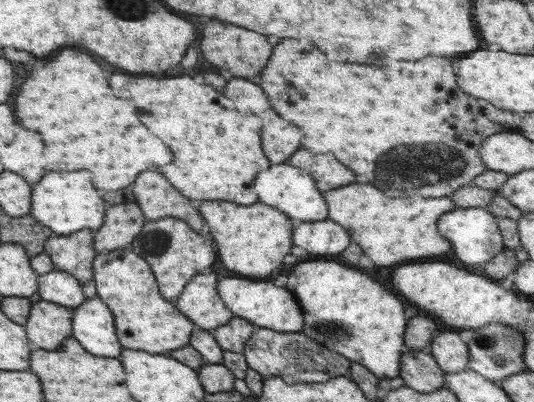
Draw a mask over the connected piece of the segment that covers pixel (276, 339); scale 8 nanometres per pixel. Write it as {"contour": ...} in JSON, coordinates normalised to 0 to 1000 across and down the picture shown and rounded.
{"contour":[[[478,813],[461,843],[457,871],[463,908],[494,938],[521,935],[539,955],[605,953],[635,935],[650,938],[657,896],[577,841],[564,826],[517,826],[506,816]]]}

